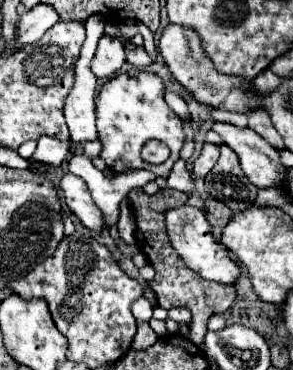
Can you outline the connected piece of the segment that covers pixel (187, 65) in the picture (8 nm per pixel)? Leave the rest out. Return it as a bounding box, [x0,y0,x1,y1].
[159,25,259,113]

